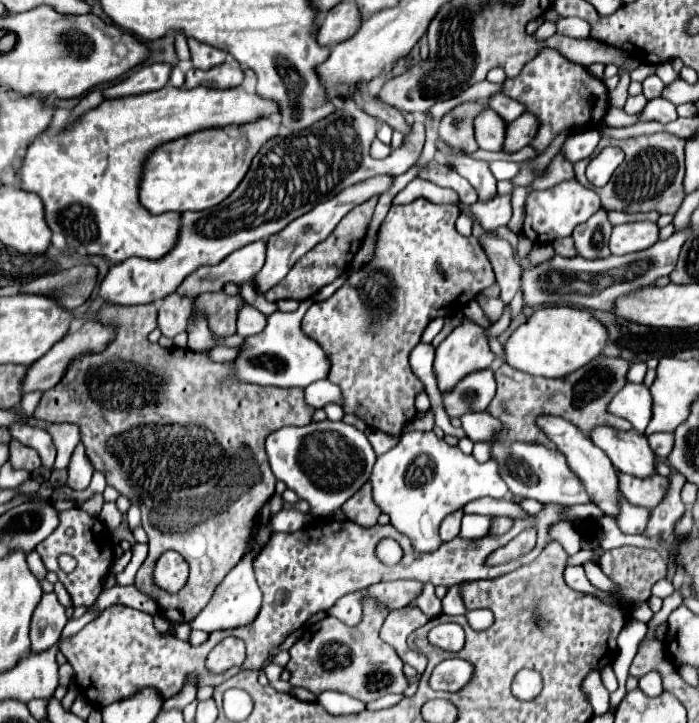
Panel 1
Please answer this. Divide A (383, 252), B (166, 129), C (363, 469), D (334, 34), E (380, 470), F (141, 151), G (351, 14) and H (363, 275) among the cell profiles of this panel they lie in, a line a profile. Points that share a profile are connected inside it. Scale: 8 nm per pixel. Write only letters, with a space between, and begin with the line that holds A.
A H
B F
C
D G
E

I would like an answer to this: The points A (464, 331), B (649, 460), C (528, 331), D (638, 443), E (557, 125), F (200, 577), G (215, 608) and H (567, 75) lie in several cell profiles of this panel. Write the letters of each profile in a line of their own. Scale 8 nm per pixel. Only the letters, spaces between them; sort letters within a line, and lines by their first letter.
A
B D
C
E H
F
G

